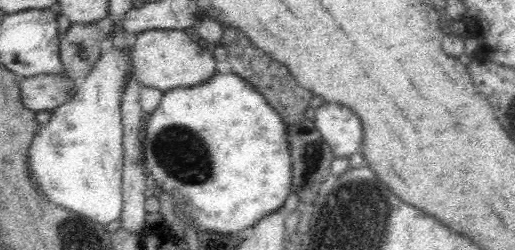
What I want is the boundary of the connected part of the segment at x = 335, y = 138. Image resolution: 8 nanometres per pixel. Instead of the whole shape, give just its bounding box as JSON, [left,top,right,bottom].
[314,103,362,158]

